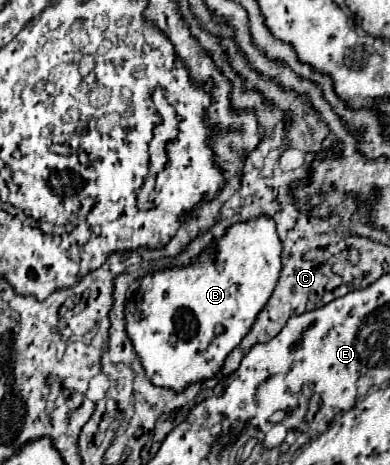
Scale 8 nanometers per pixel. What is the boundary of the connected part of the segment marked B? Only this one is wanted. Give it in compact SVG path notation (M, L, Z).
M261 216L251 222L241 222L229 228L229 232L217 240L217 254L227 270L217 270L215 260L199 256L197 262L185 268L171 268L165 272L155 272L139 280L137 302L125 310L127 314L127 334L135 346L141 366L151 380L151 384L169 388L173 392L183 392L195 382L203 382L221 372L225 358L253 328L257 314L265 308L271 292L279 280L281 272L281 244L275 232L275 222Z

